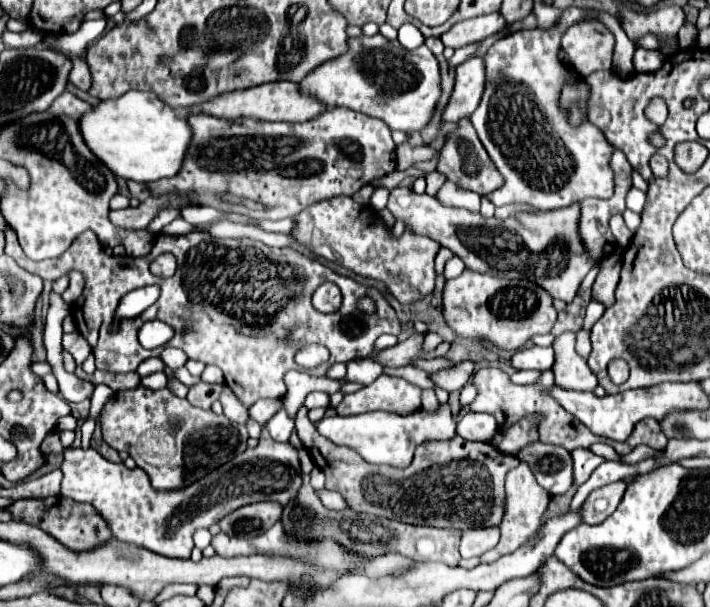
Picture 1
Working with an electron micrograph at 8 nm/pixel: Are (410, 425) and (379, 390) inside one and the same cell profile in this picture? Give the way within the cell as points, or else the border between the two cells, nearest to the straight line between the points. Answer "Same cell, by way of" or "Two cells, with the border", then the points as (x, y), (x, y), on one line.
Two cells, with the border (335, 412), (343, 416), (350, 416), (374, 411), (387, 411), (406, 416), (414, 413), (414, 411), (419, 411), (421, 408)

